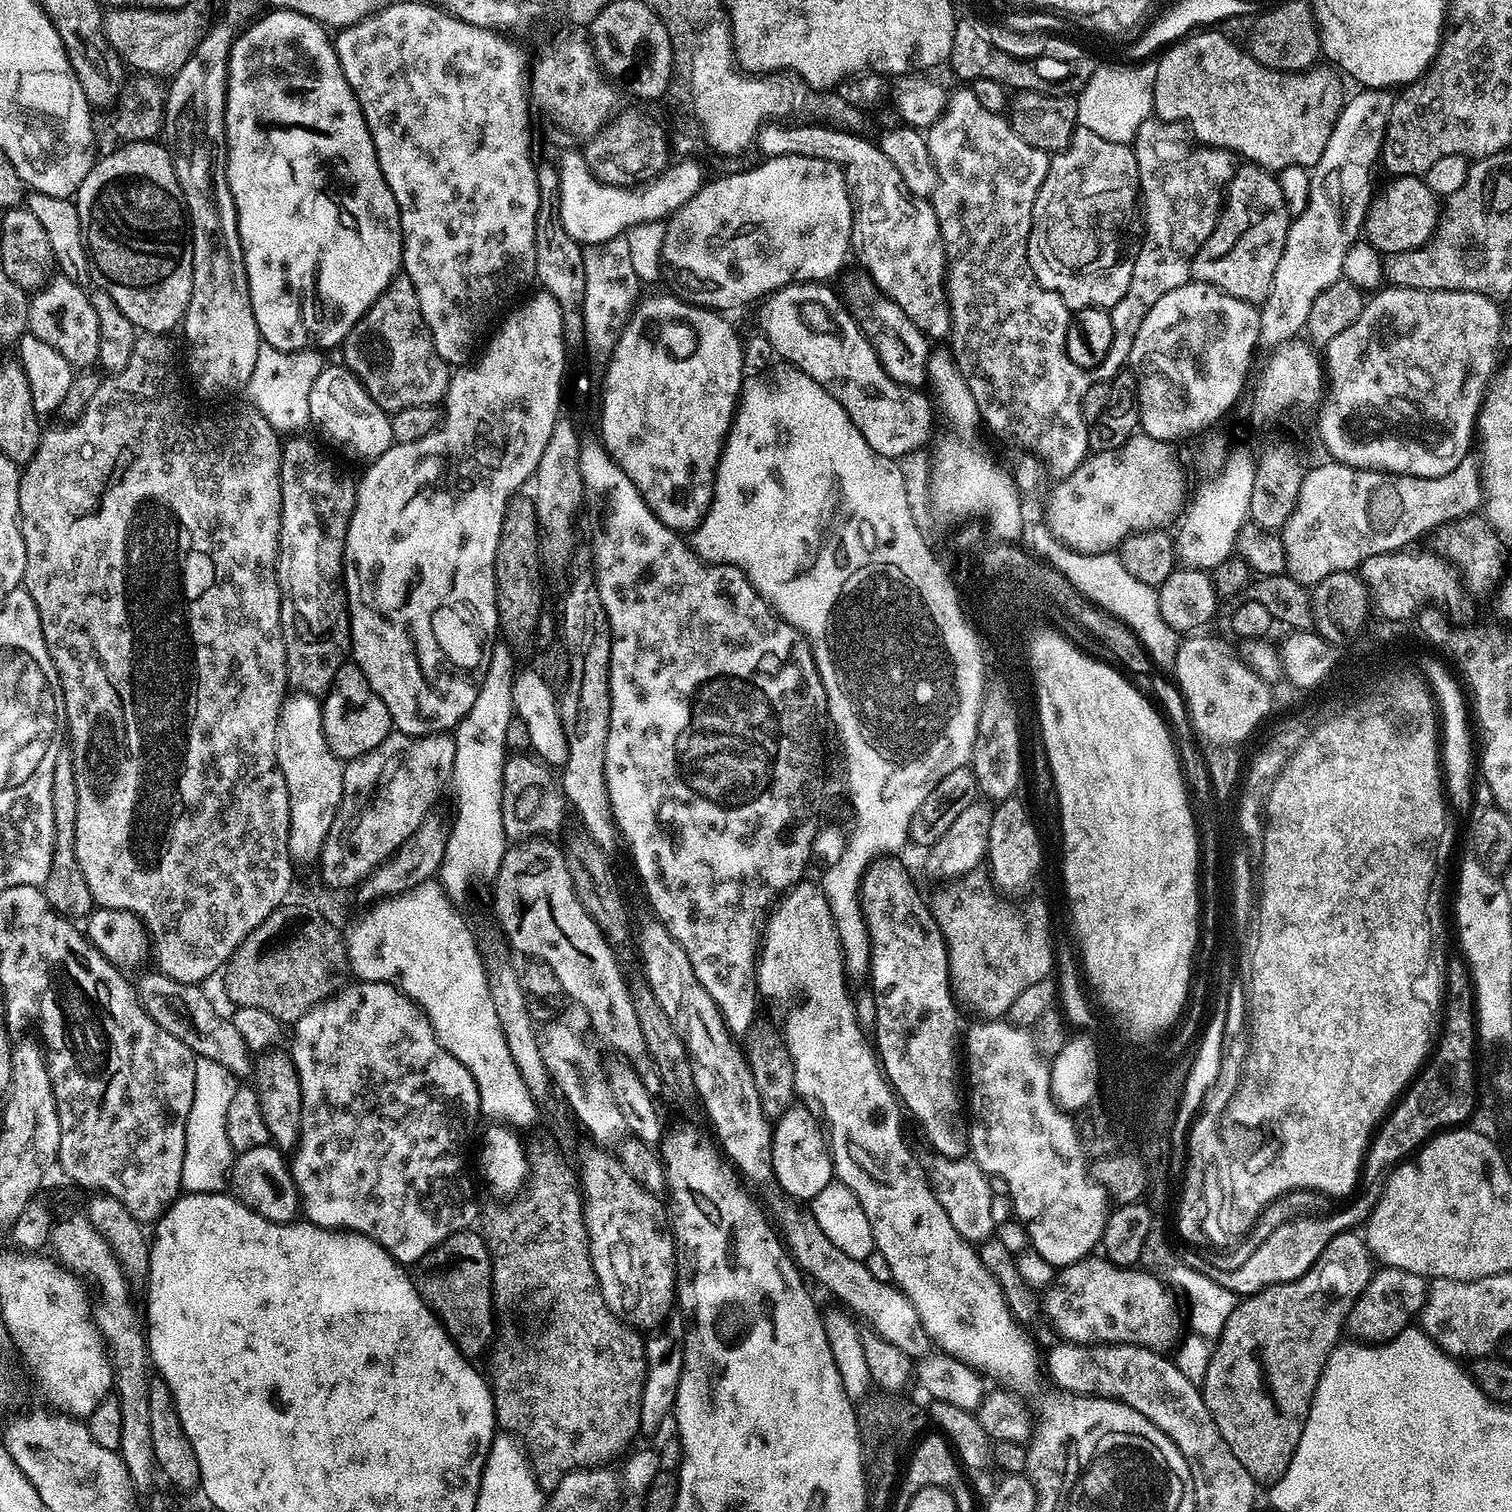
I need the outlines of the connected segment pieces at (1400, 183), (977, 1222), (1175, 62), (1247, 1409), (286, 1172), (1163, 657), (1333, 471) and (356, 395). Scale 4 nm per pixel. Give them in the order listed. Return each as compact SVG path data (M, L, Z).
M1397 176L1384 188L1384 193L1377 195L1370 207L1368 207L1368 217L1364 219L1362 229L1363 235L1368 243L1373 244L1382 254L1393 252L1409 252L1415 248L1421 248L1432 233L1436 231L1436 222L1440 218L1441 205L1438 198L1431 190L1424 185L1423 179L1419 176Z
M935 1155L931 1159L926 1166L929 1184L935 1190L939 1204L946 1210L947 1217L958 1230L958 1234L962 1234L964 1240L971 1244L981 1244L993 1237L992 1190L987 1173L981 1170L975 1160L967 1157L956 1160Z
M1200 30L1195 34L1185 35L1183 38L1176 40L1171 46L1163 49L1162 55L1164 54L1164 57L1159 57L1156 65L1154 102L1152 103L1153 113L1161 120L1183 122L1189 133L1201 145L1210 148L1226 148L1233 154L1241 152L1245 156L1243 158L1245 161L1258 164L1261 168L1267 168L1273 174L1278 174L1286 166L1302 166L1311 170L1318 162L1318 158L1322 158L1322 150L1326 150L1326 142L1330 142L1330 134L1334 130L1338 114L1344 109L1346 103L1346 91L1344 92L1343 84L1345 81L1338 75L1337 69L1332 66L1324 66L1328 68L1313 66L1306 72L1274 72L1272 69L1259 64L1235 39L1229 38L1223 31L1220 31L1221 33L1208 31L1212 30Z
M1359 1231L1340 1232L1330 1239L1308 1272L1294 1281L1270 1285L1243 1297L1234 1314L1226 1318L1226 1326L1212 1348L1202 1395L1226 1446L1230 1446L1234 1458L1250 1470L1257 1485L1271 1486L1286 1474L1290 1458L1294 1458L1294 1450L1302 1438L1320 1375L1330 1354L1341 1343L1340 1331L1345 1331L1354 1302L1358 1302L1372 1280L1372 1262L1373 1252Z
M271 1143L246 1150L235 1157L230 1173L230 1188L237 1200L270 1222L290 1224L301 1215L300 1192L292 1177L289 1161L285 1153Z
M1040 522L1037 528L1029 527L1026 540L1027 536L1027 547L1041 561L1052 564L1062 574L1066 574L1066 578L1074 582L1076 589L1086 599L1095 602L1099 608L1105 608L1110 615L1117 616L1140 639L1140 644L1151 656L1153 665L1170 666L1174 662L1178 633L1166 626L1166 618L1162 618L1162 610L1158 610L1157 589L1146 586L1146 582L1138 582L1138 578L1133 578L1120 561L1119 555L1108 550L1078 552L1071 544L1053 536L1051 529L1044 522Z
M1469 454L1462 458L1462 462L1458 462L1458 466L1454 466L1454 470L1450 470L1450 474L1442 474L1434 478L1426 478L1425 476L1405 476L1402 472L1382 472L1379 468L1352 468L1348 464L1338 464L1335 462L1327 462L1328 464L1320 464L1317 468L1309 467L1304 474L1302 482L1302 490L1298 494L1298 506L1294 506L1294 514L1290 516L1284 529L1279 533L1280 541L1284 543L1286 550L1287 575L1293 576L1298 583L1305 586L1315 586L1318 582L1322 582L1322 578L1326 578L1330 574L1338 574L1339 572L1350 572L1359 569L1362 562L1366 562L1366 558L1374 558L1374 554L1386 554L1387 552L1398 552L1407 549L1415 542L1419 536L1424 536L1427 532L1443 529L1455 520L1461 520L1464 517L1471 516L1481 511L1484 502L1484 481L1482 479L1482 464L1475 455Z
M325 365L310 388L310 422L336 449L354 460L371 462L393 445L391 417L378 406L362 386L360 379L345 365Z

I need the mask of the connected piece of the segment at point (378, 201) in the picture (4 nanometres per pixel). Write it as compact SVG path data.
M272 10L267 14L269 16L262 17L257 24L249 23L249 28L233 39L228 54L228 97L224 115L228 135L228 185L236 207L250 286L250 302L254 306L254 318L258 322L261 341L287 352L300 352L309 346L325 350L335 344L336 347L343 345L349 330L367 314L370 306L401 271L404 231L400 229L398 202L394 202L394 194L390 194L390 186L386 186L386 178L378 166L366 118L354 90L350 90L350 82L346 82L346 74L342 74L333 37L326 31L325 25L303 16L301 12Z

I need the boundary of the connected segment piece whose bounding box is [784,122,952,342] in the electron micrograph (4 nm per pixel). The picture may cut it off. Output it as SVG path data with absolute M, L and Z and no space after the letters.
M807 122L797 128L786 126L784 140L808 140L804 148L820 148L816 154L827 160L836 156L835 164L844 169L844 180L848 183L848 196L852 199L852 247L854 260L865 268L867 279L875 284L877 291L888 296L918 326L918 330L933 341L940 340L952 331L952 312L948 309L948 289L946 287L946 257L944 241L940 238L938 218L934 214L931 203L923 196L910 194L902 174L898 174L898 166L882 154L879 143L863 140L863 135L824 122Z

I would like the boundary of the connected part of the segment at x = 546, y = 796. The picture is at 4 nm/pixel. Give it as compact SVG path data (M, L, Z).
M522 752L509 755L503 766L502 822L505 837L512 842L554 836L568 815L567 797L543 761Z

